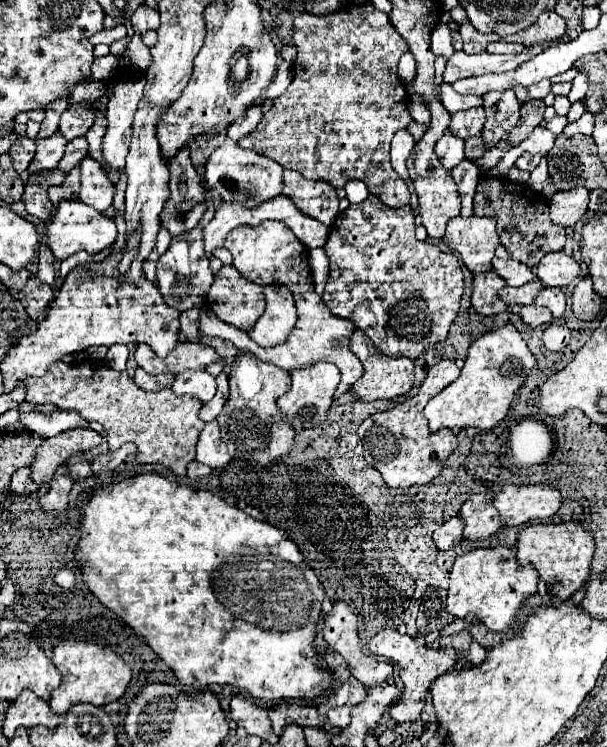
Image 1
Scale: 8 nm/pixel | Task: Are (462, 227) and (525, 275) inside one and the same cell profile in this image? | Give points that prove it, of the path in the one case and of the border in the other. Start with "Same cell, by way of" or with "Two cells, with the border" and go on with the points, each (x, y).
Two cells, with the border (493, 269), (492, 262), (495, 256), (495, 251), (497, 250), (497, 247), (500, 245)

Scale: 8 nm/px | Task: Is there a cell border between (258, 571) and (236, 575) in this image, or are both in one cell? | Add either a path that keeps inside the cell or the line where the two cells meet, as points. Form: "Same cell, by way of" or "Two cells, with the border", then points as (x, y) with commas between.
Same cell, by way of (247, 575)

